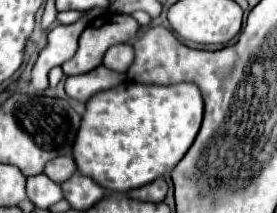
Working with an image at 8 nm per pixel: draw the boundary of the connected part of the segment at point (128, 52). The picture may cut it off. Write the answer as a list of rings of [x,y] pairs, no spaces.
[[[116,44],[104,54],[104,66],[116,72],[126,72],[134,60],[134,50],[130,44]]]

